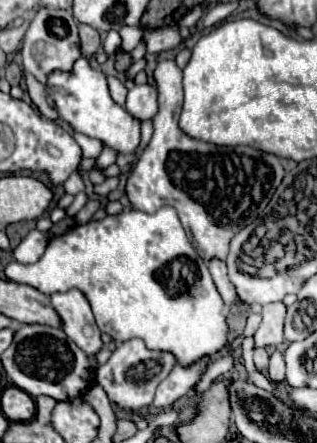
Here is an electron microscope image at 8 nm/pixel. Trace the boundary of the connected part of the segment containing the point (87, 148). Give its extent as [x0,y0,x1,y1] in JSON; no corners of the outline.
[73,132,103,158]

